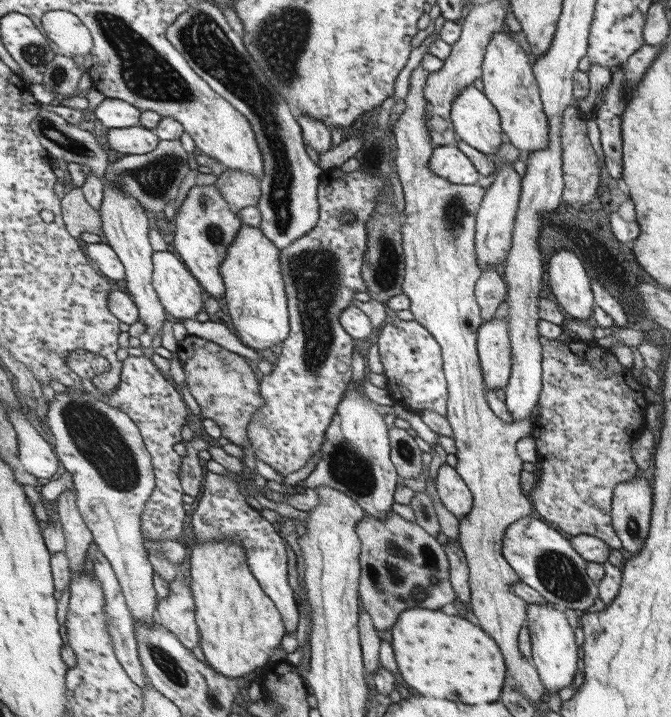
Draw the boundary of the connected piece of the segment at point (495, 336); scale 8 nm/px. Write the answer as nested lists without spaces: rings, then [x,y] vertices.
[[[506,318],[486,320],[478,334],[479,358],[487,390],[504,389],[512,369],[512,347]]]

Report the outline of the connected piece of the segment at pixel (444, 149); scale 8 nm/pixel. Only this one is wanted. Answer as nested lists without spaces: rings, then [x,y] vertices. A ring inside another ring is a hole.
[[[438,146],[433,150],[432,170],[434,174],[448,180],[454,186],[471,185],[478,180],[477,168],[456,146]]]

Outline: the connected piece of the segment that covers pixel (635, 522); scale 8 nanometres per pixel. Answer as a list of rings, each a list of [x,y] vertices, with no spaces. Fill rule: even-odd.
[[[640,473],[633,480],[617,485],[612,513],[623,548],[632,554],[639,554],[649,538],[653,516],[650,486]]]

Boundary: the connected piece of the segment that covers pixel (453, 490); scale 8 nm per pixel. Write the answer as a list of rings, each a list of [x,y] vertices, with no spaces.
[[[444,463],[435,480],[444,508],[458,520],[466,518],[473,510],[473,493],[458,470]]]

